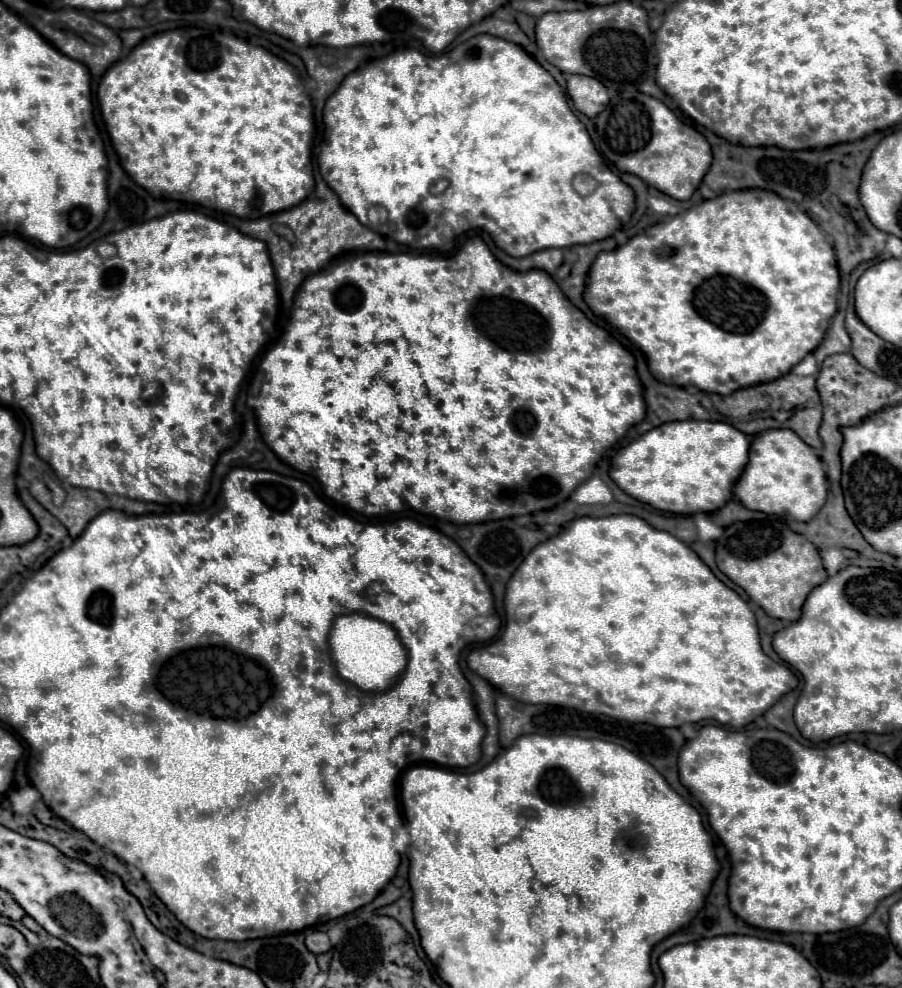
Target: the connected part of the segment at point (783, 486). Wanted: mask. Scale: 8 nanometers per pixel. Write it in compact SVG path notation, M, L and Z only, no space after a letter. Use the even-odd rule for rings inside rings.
M771 428L753 436L749 448L749 462L743 474L735 480L733 492L749 510L765 514L791 516L795 520L811 520L827 498L827 480L821 462L811 446L807 446L793 430Z

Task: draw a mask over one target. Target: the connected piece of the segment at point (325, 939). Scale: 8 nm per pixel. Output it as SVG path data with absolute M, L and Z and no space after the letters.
M311 930L307 936L305 936L305 946L313 952L313 954L321 954L321 952L327 952L331 948L331 942L329 942L329 936L321 930Z

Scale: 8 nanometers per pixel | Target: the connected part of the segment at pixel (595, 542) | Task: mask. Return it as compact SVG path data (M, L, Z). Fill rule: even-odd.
M617 514L617 516L607 516L607 518L581 516L569 522L559 534L537 544L531 550L531 554L527 554L527 558L521 562L519 570L515 570L515 574L511 576L507 584L505 614L507 614L507 626L501 632L501 636L485 646L471 650L471 654L467 656L467 664L471 670L475 670L481 678L485 678L497 690L527 704L567 706L567 708L575 708L587 714L605 714L615 720L647 722L647 724L661 726L661 728L691 724L699 720L715 720L719 724L731 722L733 728L741 728L749 724L753 718L761 716L783 694L791 692L797 686L795 674L787 666L765 656L765 652L761 650L759 630L755 624L757 620L749 604L735 590L727 588L721 580L717 580L713 572L701 562L701 558L685 542L681 542L669 532L653 528L645 520L631 516L631 514Z

